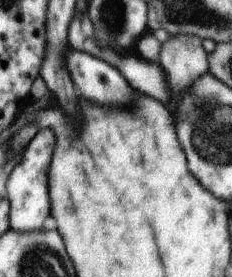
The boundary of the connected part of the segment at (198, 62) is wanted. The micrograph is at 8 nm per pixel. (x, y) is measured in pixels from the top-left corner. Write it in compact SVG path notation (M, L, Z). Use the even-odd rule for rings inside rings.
M171 34L166 41L160 43L157 60L160 61L160 65L164 65L164 73L168 73L168 85L172 85L172 93L184 91L198 75L207 71L206 53L200 45L200 40L200 37L192 35Z

